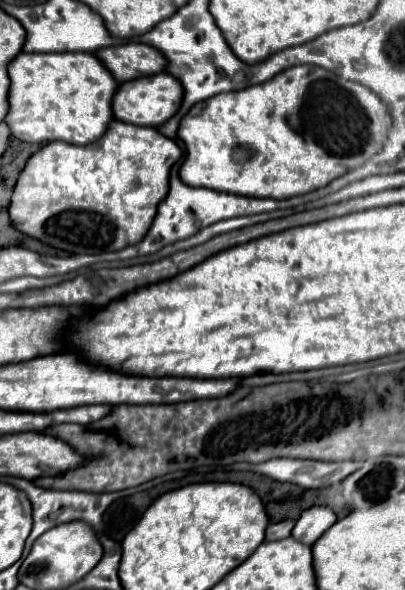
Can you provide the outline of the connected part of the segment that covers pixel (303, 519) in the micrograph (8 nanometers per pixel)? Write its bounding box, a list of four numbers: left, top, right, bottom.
[292,506,336,546]

